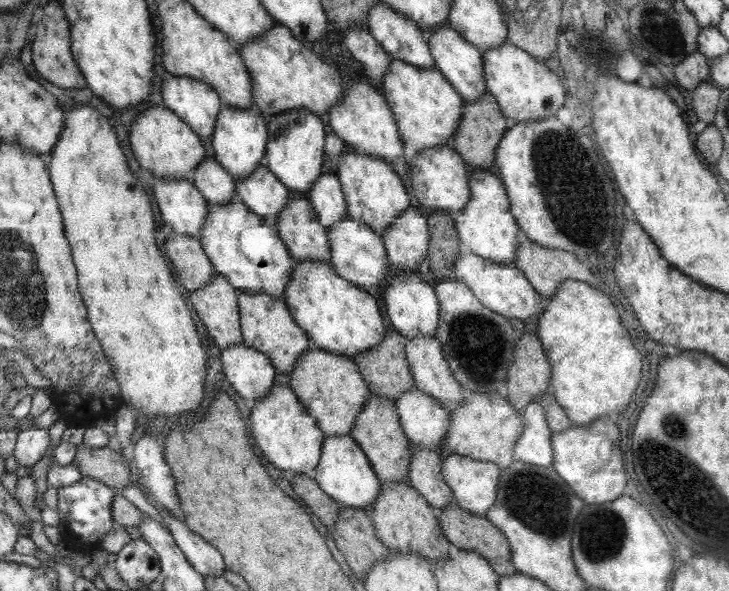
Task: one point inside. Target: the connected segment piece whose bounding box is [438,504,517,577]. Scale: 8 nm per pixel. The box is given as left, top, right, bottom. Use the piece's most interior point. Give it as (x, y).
(468, 532)

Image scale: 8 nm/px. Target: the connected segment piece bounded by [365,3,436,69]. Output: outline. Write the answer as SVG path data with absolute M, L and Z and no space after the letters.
M379 3L371 8L365 25L391 59L426 69L435 68L426 34L404 14Z

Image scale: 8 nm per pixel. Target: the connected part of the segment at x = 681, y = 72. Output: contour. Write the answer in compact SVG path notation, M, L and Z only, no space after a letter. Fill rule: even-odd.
M698 50L672 67L674 71L673 77L681 88L688 91L692 91L699 83L708 81L710 76L708 59Z

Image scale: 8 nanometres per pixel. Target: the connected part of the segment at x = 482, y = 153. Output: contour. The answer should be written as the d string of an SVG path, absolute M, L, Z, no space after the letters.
M485 92L483 97L475 101L464 101L462 120L459 121L459 128L449 146L462 155L463 162L467 162L469 168L489 170L490 166L495 165L499 141L502 140L503 133L509 126L510 123L502 115L498 103L489 93Z

